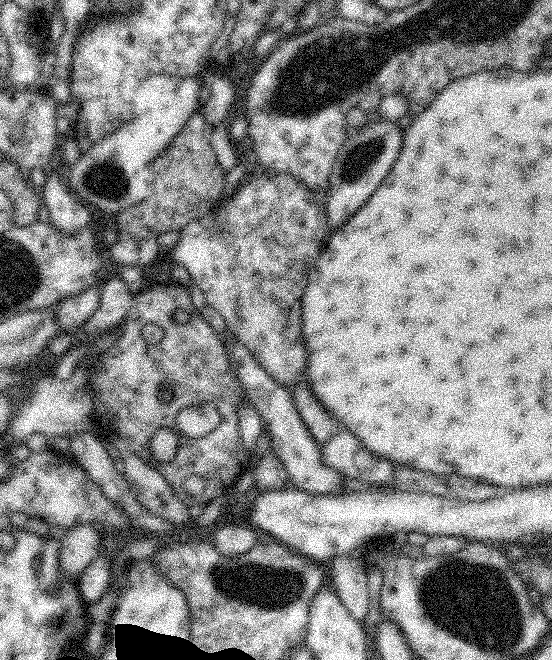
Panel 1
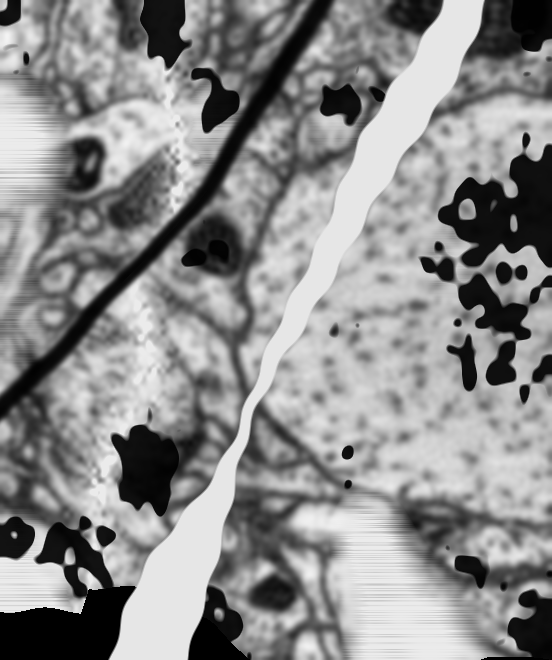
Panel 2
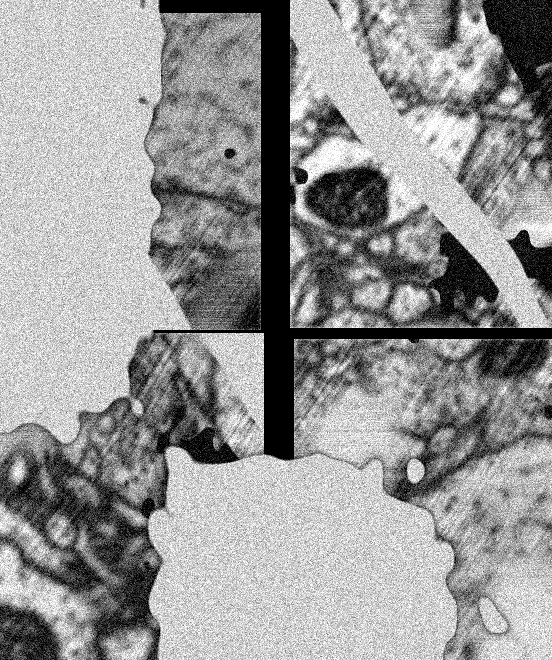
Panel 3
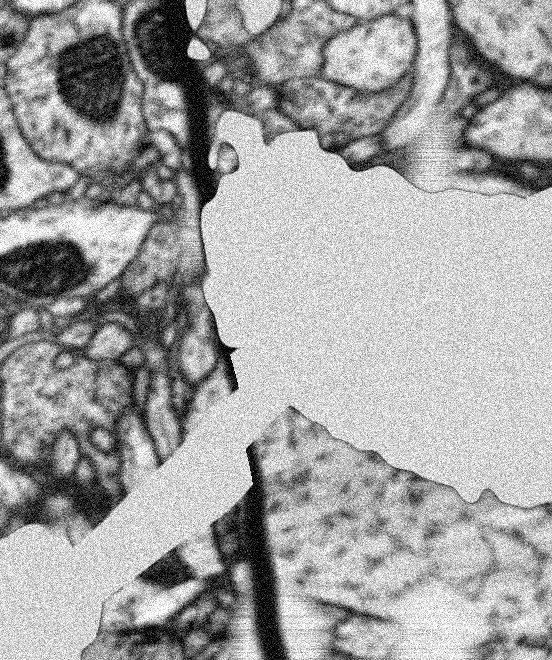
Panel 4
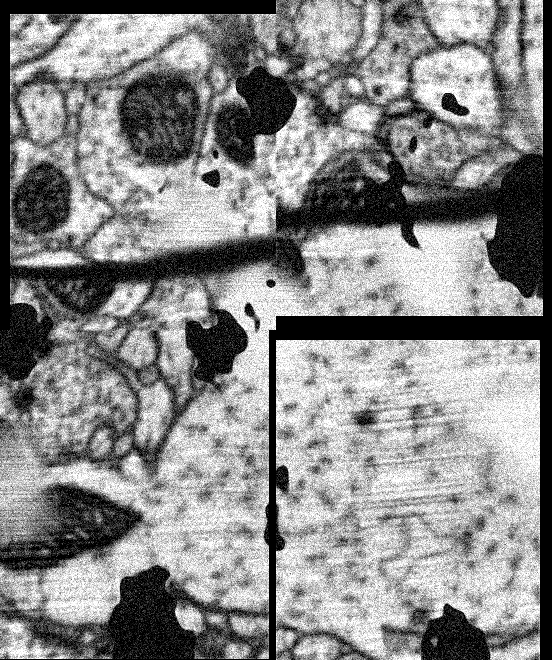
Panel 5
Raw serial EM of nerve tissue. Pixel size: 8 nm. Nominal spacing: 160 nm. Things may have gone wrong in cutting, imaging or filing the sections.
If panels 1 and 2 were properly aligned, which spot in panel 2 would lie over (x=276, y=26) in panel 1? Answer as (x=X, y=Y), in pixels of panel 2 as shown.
(x=275, y=36)

